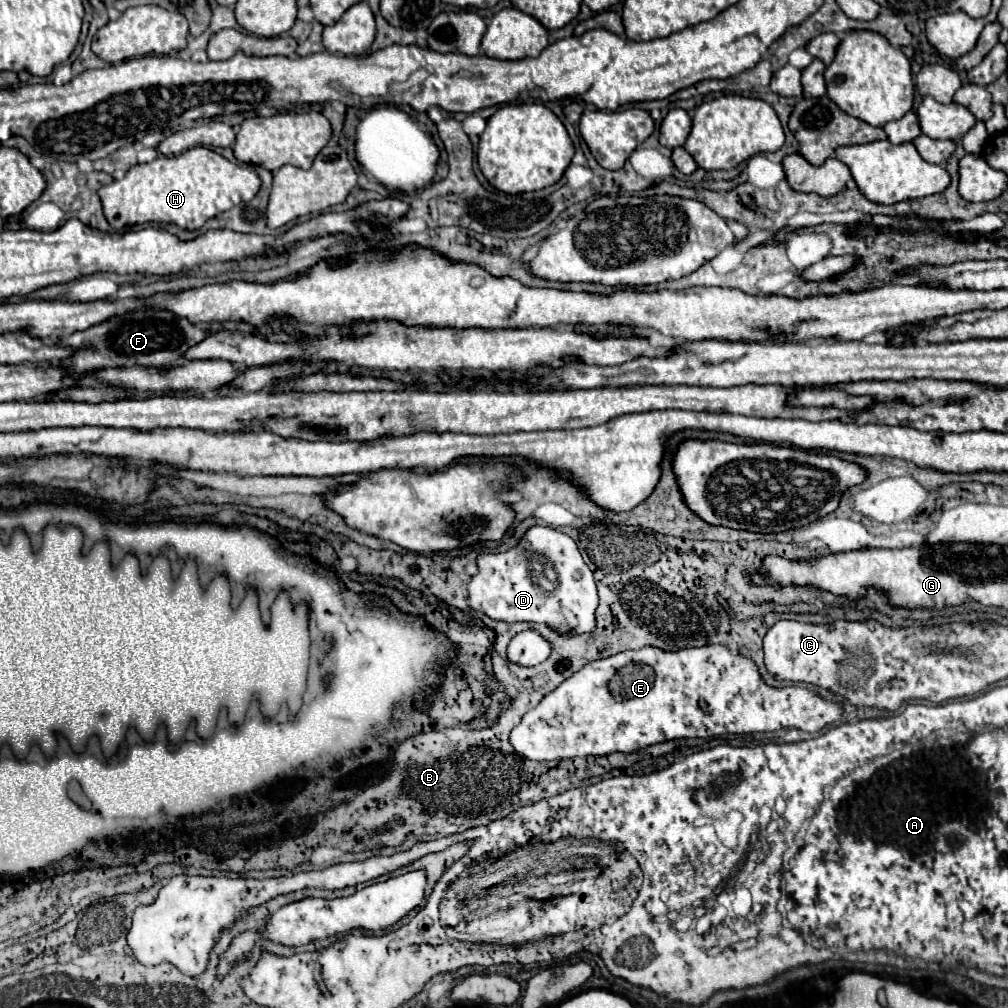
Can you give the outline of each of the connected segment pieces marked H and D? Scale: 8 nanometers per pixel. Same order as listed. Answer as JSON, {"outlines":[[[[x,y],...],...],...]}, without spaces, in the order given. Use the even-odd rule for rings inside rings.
{"outlines":[[[[204,146],[190,148],[180,156],[160,156],[148,164],[132,166],[122,180],[114,180],[98,190],[104,218],[114,230],[132,224],[153,222],[176,224],[186,230],[198,230],[208,218],[226,212],[236,204],[250,202],[260,188],[253,165],[236,164]]],[[[534,526],[530,528],[524,538],[518,542],[516,548],[504,554],[482,554],[478,556],[480,572],[470,580],[470,608],[480,612],[492,620],[502,622],[536,622],[550,626],[560,636],[574,636],[574,634],[588,634],[596,628],[594,612],[598,608],[598,592],[594,584],[592,570],[582,560],[582,554],[576,542],[554,528],[548,526]]]]}

